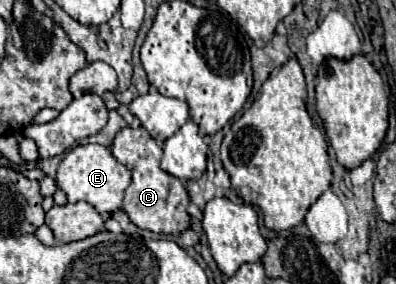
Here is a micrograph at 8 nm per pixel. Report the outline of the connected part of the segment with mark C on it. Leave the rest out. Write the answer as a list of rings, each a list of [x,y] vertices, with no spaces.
[[[122,128],[112,142],[112,154],[132,172],[132,182],[124,192],[122,210],[138,228],[172,236],[178,236],[190,228],[190,214],[186,212],[190,204],[188,190],[176,176],[160,168],[162,146],[144,128]]]

